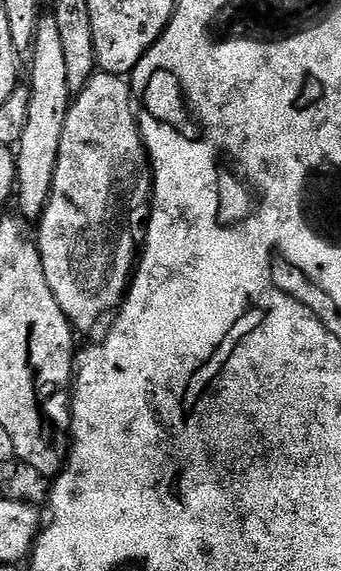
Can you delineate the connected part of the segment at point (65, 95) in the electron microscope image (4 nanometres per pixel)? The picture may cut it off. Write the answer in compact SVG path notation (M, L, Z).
M42 16L35 28L30 58L30 103L28 122L16 147L16 206L21 217L37 220L42 217L50 199L52 180L56 172L56 160L60 156L60 136L64 136L64 120L70 111L72 92L68 88L68 72L64 61L64 47L60 41L60 28L56 28L53 16Z

